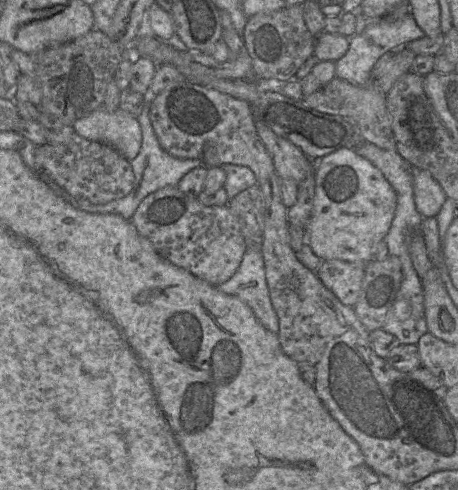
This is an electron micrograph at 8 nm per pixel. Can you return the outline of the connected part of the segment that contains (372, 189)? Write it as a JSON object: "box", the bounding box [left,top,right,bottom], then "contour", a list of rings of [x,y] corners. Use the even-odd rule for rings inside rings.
{"box":[306,147,396,264],"contour":[[[341,147],[316,163],[314,206],[306,226],[306,243],[323,261],[337,259],[366,264],[373,259],[377,244],[387,235],[396,206],[396,192],[383,173],[369,160],[357,154],[355,149]]]}

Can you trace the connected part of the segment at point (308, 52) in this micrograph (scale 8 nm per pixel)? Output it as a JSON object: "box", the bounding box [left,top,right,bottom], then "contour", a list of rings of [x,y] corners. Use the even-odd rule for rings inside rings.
{"box":[242,5,314,80],"contour":[[[303,5],[257,13],[248,19],[242,35],[256,75],[264,79],[292,80],[301,65],[314,54],[314,37],[303,18]]]}

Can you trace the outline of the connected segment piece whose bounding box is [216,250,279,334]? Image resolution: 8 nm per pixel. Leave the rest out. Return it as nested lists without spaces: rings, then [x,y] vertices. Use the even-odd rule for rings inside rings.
[[[247,250],[235,274],[229,280],[216,287],[225,294],[238,297],[252,310],[263,327],[277,334],[279,321],[271,303],[261,250]]]

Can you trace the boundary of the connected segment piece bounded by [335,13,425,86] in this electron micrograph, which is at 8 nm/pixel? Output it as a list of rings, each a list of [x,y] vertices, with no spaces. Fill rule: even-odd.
[[[411,13],[400,19],[371,19],[360,34],[350,38],[347,53],[335,62],[336,77],[344,79],[356,86],[368,85],[371,72],[377,61],[393,49],[402,49],[408,43],[424,37],[423,30],[418,26]]]

